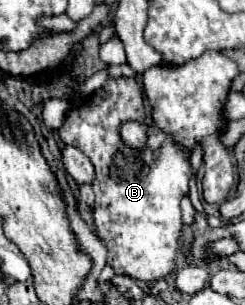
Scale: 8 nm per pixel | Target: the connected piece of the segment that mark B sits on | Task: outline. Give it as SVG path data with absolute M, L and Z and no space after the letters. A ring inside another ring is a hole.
M133 77L109 79L105 87L95 91L73 107L59 129L65 145L81 149L95 167L95 229L109 249L107 263L115 275L127 275L141 281L157 281L175 269L177 239L181 235L179 201L189 191L189 151L177 147L171 135L157 127L147 127L149 145L145 151L127 147L119 137L121 121L143 121L143 93Z

